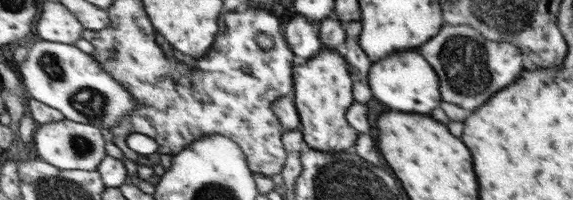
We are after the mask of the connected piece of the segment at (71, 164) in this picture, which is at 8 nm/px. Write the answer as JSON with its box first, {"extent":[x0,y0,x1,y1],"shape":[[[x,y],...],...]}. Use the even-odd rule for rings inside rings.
{"extent":[32,119,106,170],"shape":[[[65,119],[60,122],[41,124],[32,136],[36,154],[42,156],[42,161],[62,170],[98,170],[106,156],[106,142],[102,130],[90,124]]]}

